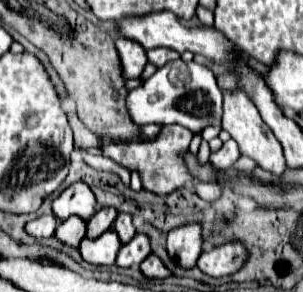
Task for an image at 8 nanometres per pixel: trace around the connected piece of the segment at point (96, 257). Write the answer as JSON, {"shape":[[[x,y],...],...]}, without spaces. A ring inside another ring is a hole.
{"shape":[[[109,229],[103,235],[99,235],[97,239],[85,237],[79,245],[79,251],[81,251],[83,259],[91,265],[113,265],[119,247],[121,247],[121,241],[119,241],[115,229]]]}

